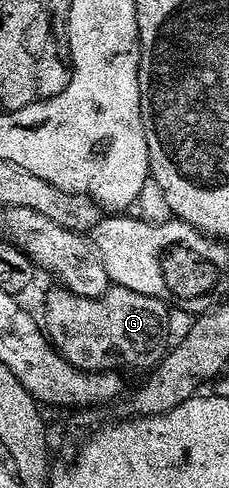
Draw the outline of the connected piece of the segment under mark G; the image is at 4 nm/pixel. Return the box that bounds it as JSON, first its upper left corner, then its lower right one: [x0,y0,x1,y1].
[41,285,169,371]

